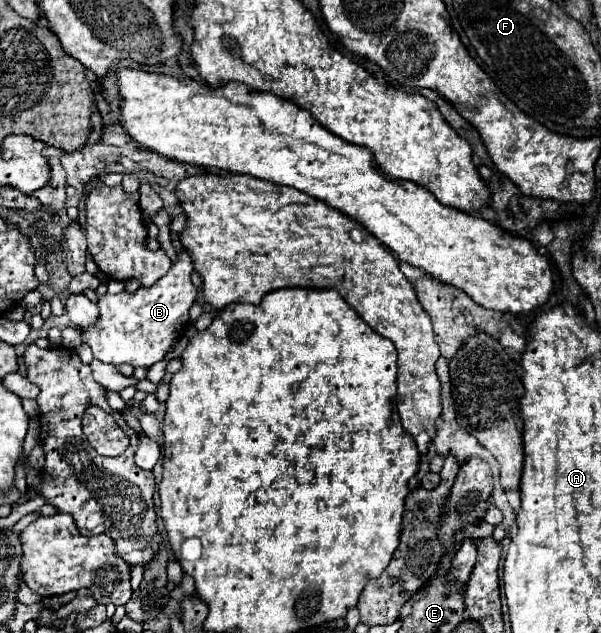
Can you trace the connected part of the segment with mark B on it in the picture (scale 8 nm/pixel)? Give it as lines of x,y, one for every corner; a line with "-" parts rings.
181,251
179,261
171,267
171,271
159,279
153,287
139,287
137,293
119,293
119,295
103,295
97,303
99,319
89,329
81,329
81,339
87,343
95,355
95,359
113,365
133,365
149,369
153,363
161,361
173,341
183,333
189,323
189,307
197,299
197,289
191,283
193,261

